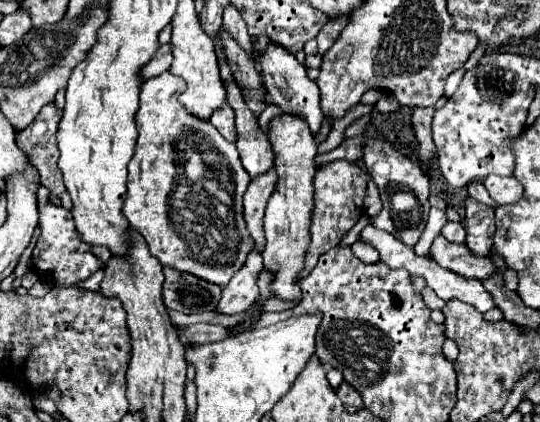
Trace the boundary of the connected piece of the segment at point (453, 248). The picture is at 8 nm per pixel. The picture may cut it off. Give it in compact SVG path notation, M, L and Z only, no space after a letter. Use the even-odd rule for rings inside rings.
M438 235L438 239L434 239L430 253L440 267L450 269L466 279L486 281L498 271L498 267L494 265L490 255L488 257L474 255L466 245L450 243L442 235Z

